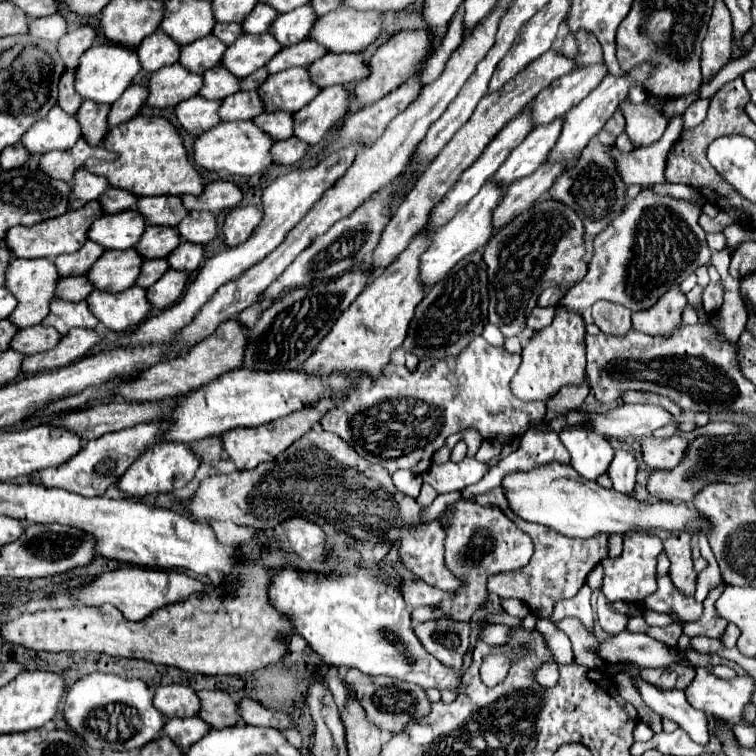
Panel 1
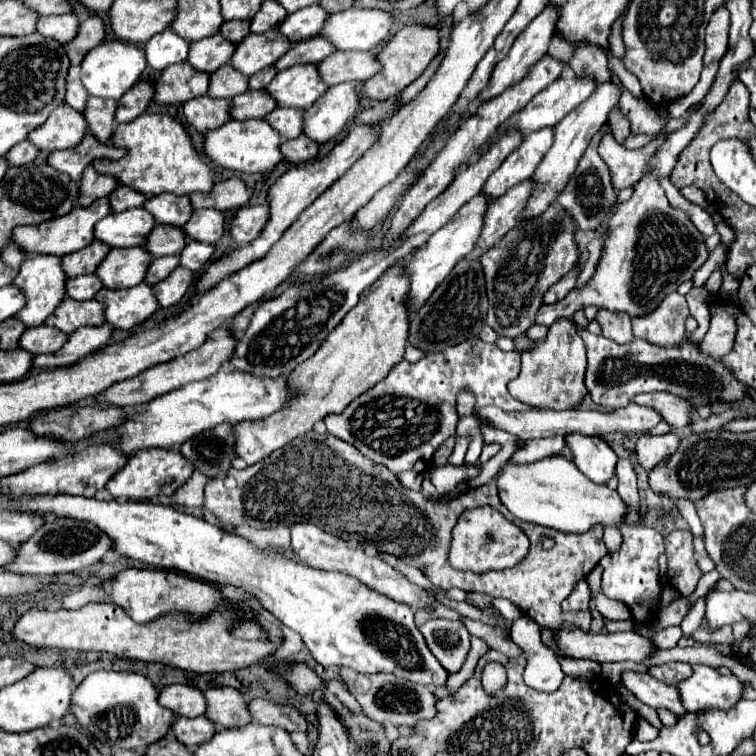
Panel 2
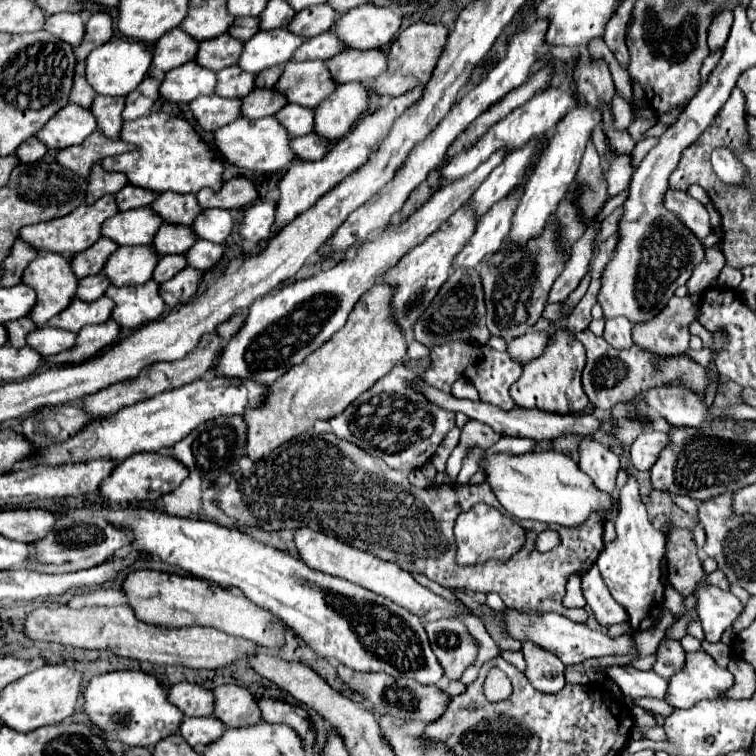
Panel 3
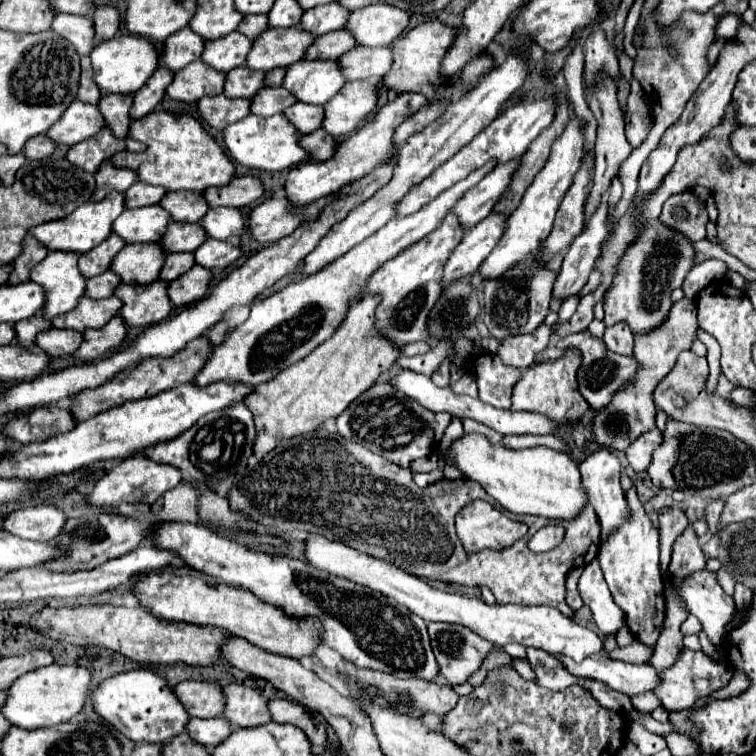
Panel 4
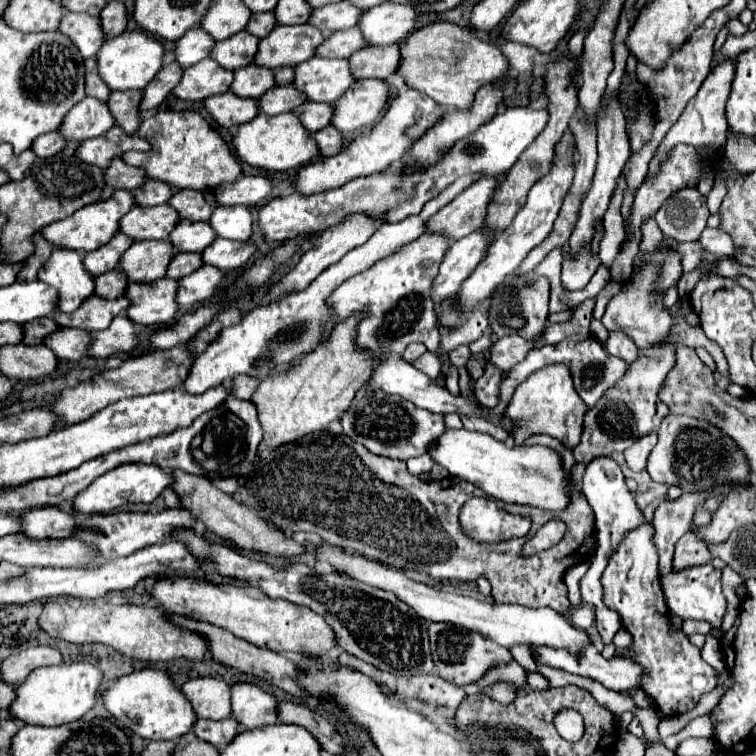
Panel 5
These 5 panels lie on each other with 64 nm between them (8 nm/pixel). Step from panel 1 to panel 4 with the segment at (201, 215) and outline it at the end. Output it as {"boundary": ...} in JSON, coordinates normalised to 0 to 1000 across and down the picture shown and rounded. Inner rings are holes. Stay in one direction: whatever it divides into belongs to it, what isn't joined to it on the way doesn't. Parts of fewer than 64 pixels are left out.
{"boundary":[[[278,275],[265,291],[278,315],[302,317],[304,312],[320,312],[325,304],[325,291],[317,275]]]}

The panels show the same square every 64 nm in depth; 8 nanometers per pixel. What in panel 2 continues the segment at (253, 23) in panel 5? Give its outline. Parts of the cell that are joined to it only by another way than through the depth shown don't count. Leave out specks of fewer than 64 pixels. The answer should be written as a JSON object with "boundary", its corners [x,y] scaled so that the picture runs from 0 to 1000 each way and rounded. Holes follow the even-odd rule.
{"boundary":[[[304,26],[304,29],[296,29],[294,40],[296,50],[307,53],[307,56],[317,56],[323,53],[328,45],[331,45],[331,26]]]}

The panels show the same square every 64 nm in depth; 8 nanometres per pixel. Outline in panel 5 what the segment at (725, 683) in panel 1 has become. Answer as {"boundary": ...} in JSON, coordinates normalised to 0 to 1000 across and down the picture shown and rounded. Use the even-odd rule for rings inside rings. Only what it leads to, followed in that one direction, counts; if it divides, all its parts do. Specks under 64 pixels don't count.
{"boundary":[[[849,693],[828,706],[825,717],[810,733],[807,749],[799,754],[794,770],[799,778],[799,799],[820,812],[823,828],[839,844],[833,854],[833,873],[852,884],[847,910],[857,918],[857,923],[862,923],[868,939],[878,950],[913,942],[929,918],[947,910],[947,889],[929,873],[926,857],[921,857],[905,836],[894,836],[886,825],[878,786],[873,780],[870,738],[868,722],[862,722],[860,693]]]}

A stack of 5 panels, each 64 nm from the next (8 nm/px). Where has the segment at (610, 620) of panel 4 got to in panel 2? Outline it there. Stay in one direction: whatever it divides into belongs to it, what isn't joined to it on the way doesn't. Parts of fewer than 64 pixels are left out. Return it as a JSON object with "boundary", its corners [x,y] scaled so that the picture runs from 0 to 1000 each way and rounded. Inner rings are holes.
{"boundary":[[[783,783],[783,794],[786,794],[786,802],[794,810],[794,815],[802,820],[825,820],[828,815],[833,815],[831,804],[823,796],[812,796],[812,794],[802,791],[796,783]]]}

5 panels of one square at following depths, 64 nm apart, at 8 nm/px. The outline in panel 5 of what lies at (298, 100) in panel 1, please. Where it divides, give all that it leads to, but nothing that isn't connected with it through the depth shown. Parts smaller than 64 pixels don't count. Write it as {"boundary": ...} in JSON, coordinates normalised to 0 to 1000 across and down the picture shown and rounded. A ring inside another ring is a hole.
{"boundary":[[[410,77],[392,87],[389,114],[407,127],[413,135],[444,135],[471,103],[463,95],[460,79],[434,79],[434,77]]]}

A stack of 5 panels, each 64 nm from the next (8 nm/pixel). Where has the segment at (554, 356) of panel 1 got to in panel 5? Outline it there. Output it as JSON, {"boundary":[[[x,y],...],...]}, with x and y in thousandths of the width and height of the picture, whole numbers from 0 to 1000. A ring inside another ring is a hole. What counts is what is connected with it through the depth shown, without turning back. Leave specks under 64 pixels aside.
{"boundary":[[[730,481],[709,495],[701,495],[698,503],[683,513],[677,532],[669,540],[669,553],[680,558],[680,571],[675,571],[675,577],[680,579],[683,590],[693,587],[693,582],[704,574],[725,574],[741,582],[743,590],[759,593],[770,577],[770,553],[775,542],[778,540],[772,532],[767,532],[767,524],[757,511],[751,487]]]}

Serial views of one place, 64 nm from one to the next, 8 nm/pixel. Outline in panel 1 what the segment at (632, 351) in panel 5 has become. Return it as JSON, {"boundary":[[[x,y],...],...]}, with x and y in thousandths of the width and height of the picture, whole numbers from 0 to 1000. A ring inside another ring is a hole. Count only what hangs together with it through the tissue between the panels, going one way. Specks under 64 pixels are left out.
{"boundary":[[[788,399],[788,405],[783,405],[783,418],[786,418],[786,429],[799,442],[825,444],[836,434],[833,426],[836,413],[825,410],[825,405],[810,405],[807,399]]]}

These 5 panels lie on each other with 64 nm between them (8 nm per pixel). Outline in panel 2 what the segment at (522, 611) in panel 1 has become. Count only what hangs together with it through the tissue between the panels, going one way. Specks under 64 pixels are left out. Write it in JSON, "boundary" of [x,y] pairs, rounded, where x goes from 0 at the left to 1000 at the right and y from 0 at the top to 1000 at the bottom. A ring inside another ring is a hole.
{"boundary":[[[651,791],[651,802],[669,817],[669,820],[675,820],[675,823],[680,823],[680,820],[685,820],[688,815],[690,815],[690,810],[685,807],[685,802],[680,802],[675,794],[669,794],[669,791]]]}

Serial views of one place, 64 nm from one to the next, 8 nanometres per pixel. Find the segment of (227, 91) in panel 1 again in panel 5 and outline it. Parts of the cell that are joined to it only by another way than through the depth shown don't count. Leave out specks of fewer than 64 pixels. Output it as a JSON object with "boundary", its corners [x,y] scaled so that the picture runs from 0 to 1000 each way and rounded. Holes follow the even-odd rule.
{"boundary":[[[333,85],[317,93],[310,93],[312,106],[307,108],[307,122],[317,124],[320,130],[344,130],[349,127],[357,116],[365,114],[362,108],[362,93]]]}

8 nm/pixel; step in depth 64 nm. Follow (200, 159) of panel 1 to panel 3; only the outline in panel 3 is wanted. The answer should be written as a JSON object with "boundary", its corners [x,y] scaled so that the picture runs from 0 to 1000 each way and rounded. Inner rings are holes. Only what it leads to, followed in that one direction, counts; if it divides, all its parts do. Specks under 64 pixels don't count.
{"boundary":[[[352,153],[341,159],[315,156],[312,161],[283,175],[283,193],[288,196],[288,201],[302,217],[325,225],[341,225],[341,228],[368,228],[378,217],[384,217],[392,209],[384,188],[386,180],[376,167],[370,167],[370,161],[362,153]]]}

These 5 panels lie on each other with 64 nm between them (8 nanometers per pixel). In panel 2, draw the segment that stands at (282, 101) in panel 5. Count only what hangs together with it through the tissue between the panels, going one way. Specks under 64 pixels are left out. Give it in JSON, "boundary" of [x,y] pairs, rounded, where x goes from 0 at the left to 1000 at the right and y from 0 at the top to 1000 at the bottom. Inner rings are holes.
{"boundary":[[[328,119],[328,122],[307,130],[307,156],[310,159],[349,156],[365,140],[368,140],[368,135],[352,119]]]}

